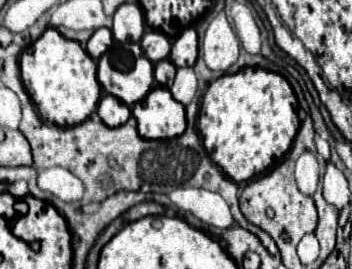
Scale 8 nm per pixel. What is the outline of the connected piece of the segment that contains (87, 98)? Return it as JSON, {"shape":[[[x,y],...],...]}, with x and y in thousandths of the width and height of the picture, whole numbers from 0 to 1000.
{"shape":[[[134,108],[99,160],[88,160],[54,212],[60,294],[88,353],[122,450],[168,472],[207,472],[236,457],[270,405],[287,361],[276,301],[276,242],[241,182],[202,145],[185,145],[162,108]]]}

